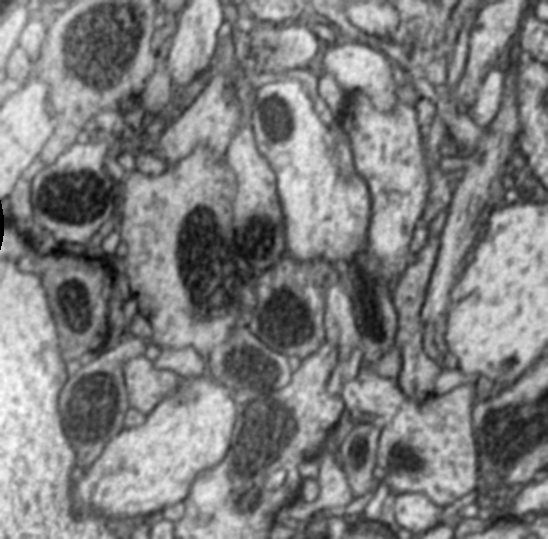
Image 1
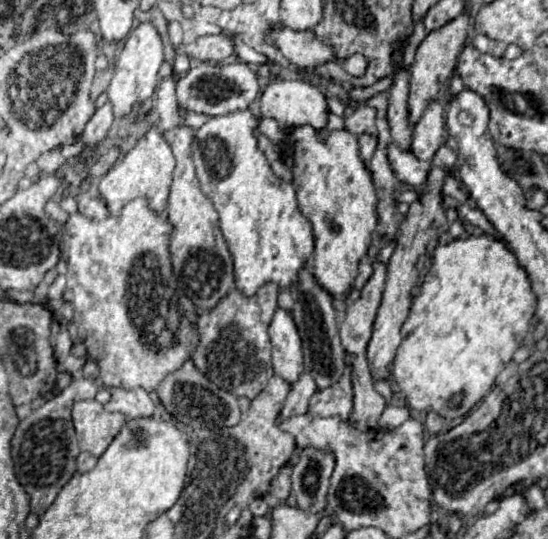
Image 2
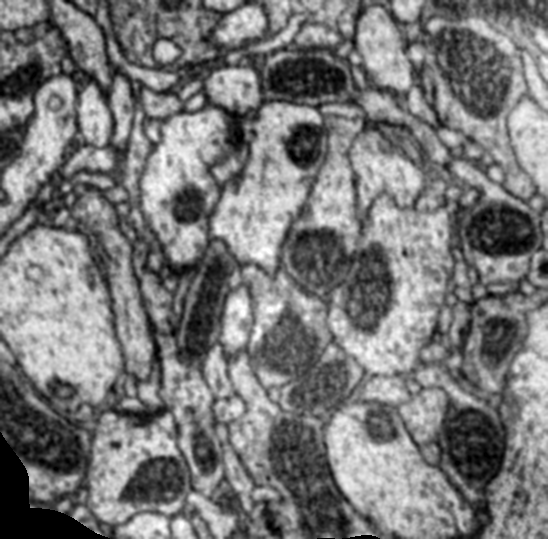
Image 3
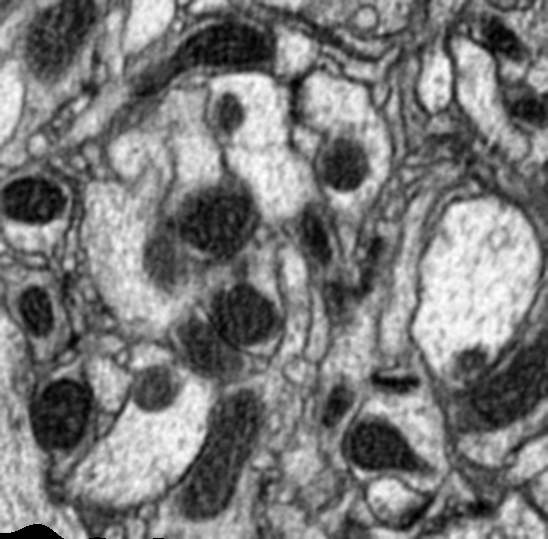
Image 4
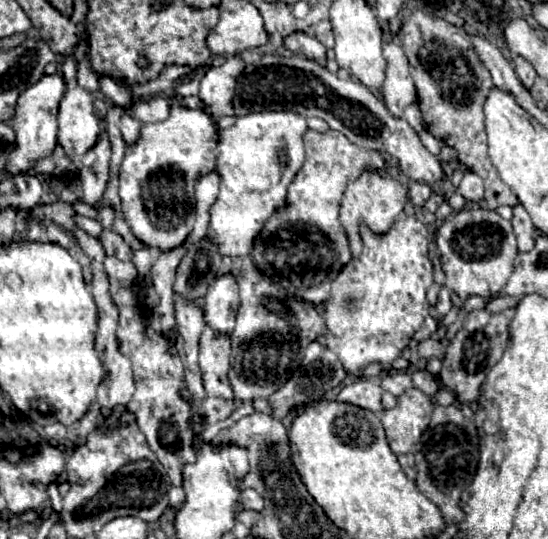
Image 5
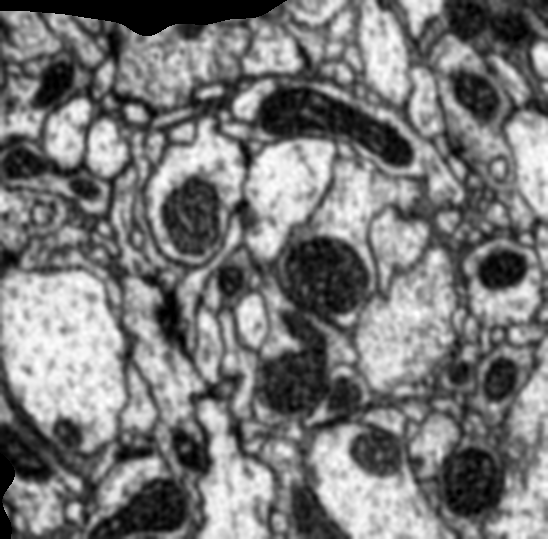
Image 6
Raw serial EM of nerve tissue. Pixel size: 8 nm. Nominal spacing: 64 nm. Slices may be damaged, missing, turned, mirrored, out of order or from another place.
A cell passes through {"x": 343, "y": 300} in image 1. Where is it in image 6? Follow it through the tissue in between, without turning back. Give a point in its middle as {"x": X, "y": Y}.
{"x": 251, "y": 314}

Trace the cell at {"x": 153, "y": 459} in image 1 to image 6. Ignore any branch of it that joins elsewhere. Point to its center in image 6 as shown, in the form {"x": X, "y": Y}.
{"x": 364, "y": 480}

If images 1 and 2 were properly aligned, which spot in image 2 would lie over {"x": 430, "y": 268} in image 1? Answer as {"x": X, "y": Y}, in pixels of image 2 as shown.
{"x": 376, "y": 304}

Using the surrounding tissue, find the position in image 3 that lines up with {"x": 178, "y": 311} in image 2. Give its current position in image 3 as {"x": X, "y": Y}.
{"x": 340, "y": 300}

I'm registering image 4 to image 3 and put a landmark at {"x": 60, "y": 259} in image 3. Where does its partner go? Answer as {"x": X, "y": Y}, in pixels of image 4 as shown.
{"x": 472, "y": 225}

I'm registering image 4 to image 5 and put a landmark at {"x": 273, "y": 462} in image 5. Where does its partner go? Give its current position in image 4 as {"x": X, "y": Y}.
{"x": 238, "y": 420}

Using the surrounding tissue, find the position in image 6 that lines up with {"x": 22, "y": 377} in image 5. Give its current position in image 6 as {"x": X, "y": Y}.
{"x": 46, "y": 400}

